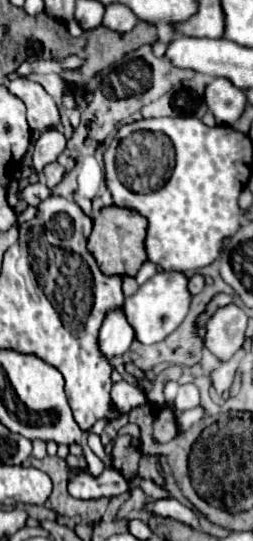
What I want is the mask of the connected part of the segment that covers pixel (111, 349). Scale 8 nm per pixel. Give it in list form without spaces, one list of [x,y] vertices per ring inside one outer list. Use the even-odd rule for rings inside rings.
[[[121,307],[111,309],[105,315],[105,321],[103,321],[101,333],[99,333],[101,353],[105,353],[105,357],[109,357],[109,359],[123,355],[129,349],[133,339],[135,339],[135,331],[127,323],[123,309]]]

